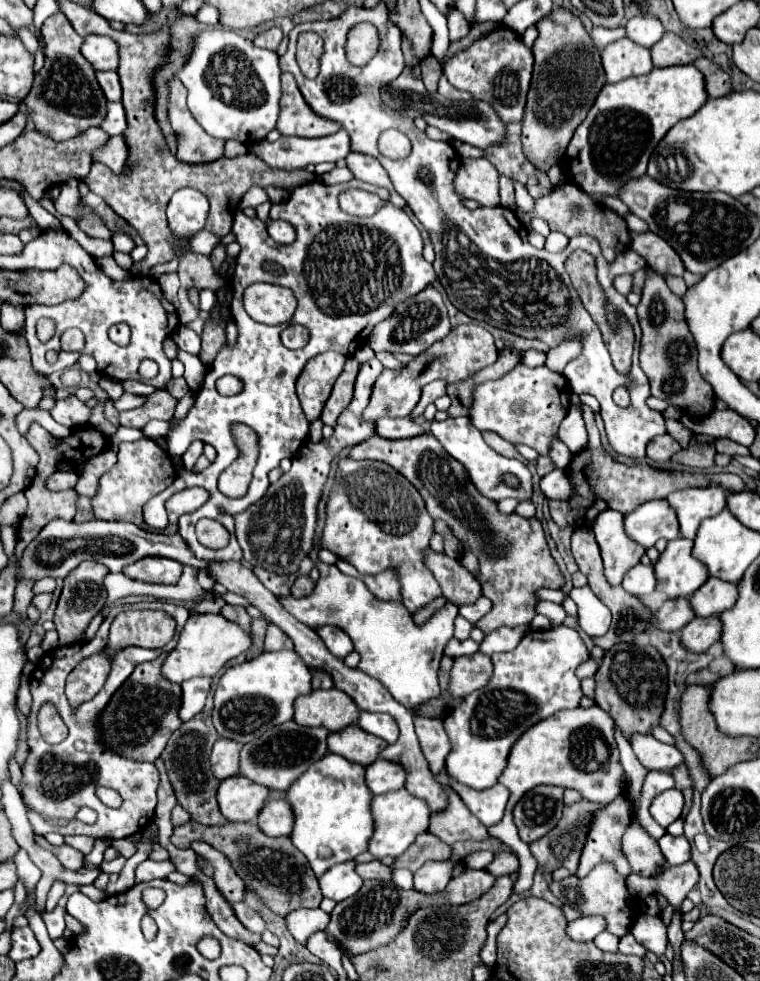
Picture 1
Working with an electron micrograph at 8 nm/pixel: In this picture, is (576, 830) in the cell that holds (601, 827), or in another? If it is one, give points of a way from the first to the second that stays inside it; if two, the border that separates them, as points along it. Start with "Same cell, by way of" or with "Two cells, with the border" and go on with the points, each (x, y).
Two cells, with the border (576, 875), (579, 866), (581, 851), (584, 847), (586, 834), (589, 830), (589, 823), (591, 823), (592, 821), (593, 811), (600, 809), (601, 805)

